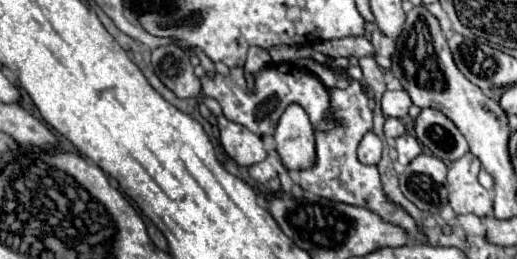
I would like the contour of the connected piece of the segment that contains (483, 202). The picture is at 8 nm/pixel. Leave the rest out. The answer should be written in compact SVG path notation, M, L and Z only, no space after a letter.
M466 152L448 170L448 200L456 214L490 216L494 194L478 182L480 160Z

